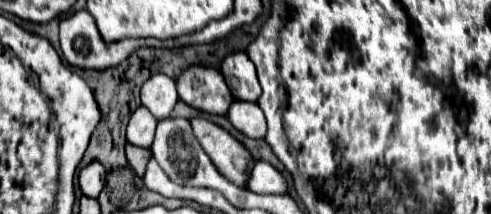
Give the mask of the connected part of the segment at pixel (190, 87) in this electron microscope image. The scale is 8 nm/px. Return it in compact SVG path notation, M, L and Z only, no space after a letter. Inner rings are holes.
M190 66L176 78L176 90L182 102L208 112L226 114L234 96L224 84L224 76L208 66Z

